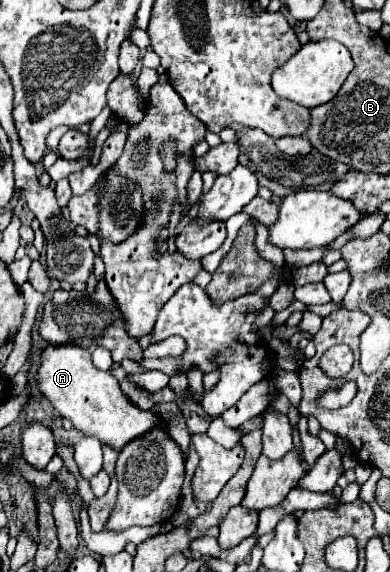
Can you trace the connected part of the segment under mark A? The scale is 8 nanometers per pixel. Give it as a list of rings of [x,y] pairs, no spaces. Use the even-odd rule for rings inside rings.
[[[48,345],[42,351],[42,365],[36,379],[40,391],[48,397],[58,415],[70,419],[74,423],[74,429],[78,429],[80,433],[88,437],[100,437],[100,443],[116,451],[124,449],[128,441],[134,441],[136,437],[148,433],[148,429],[160,425],[158,415],[154,415],[152,411],[142,411],[122,393],[120,383],[110,371],[94,367],[90,351],[86,349],[74,345]]]

